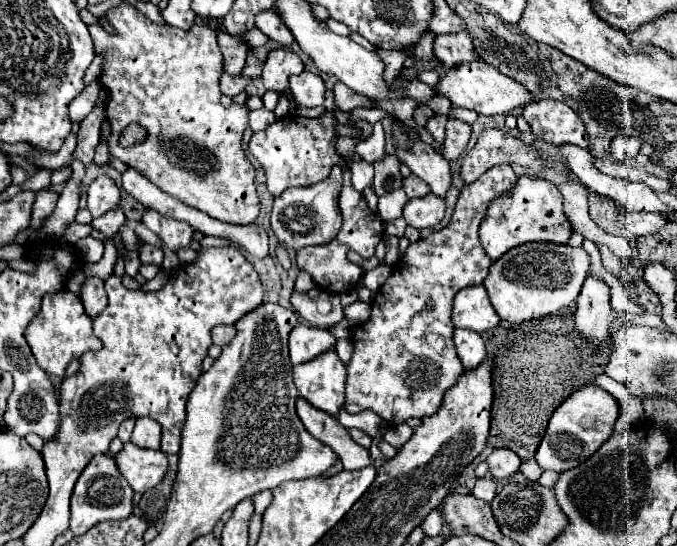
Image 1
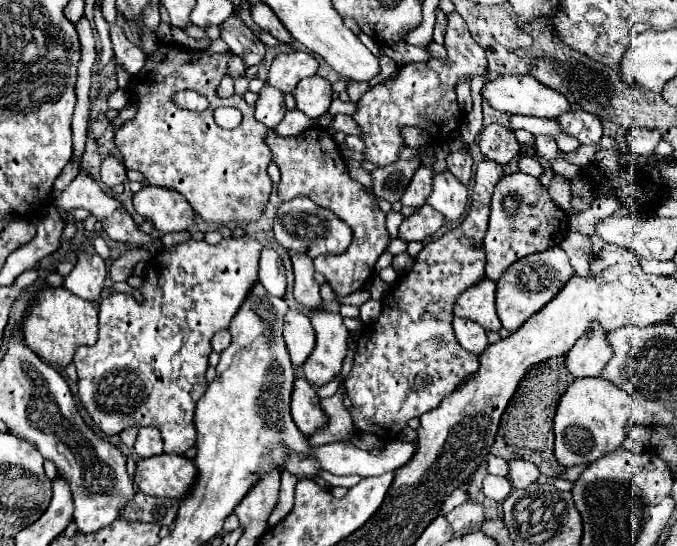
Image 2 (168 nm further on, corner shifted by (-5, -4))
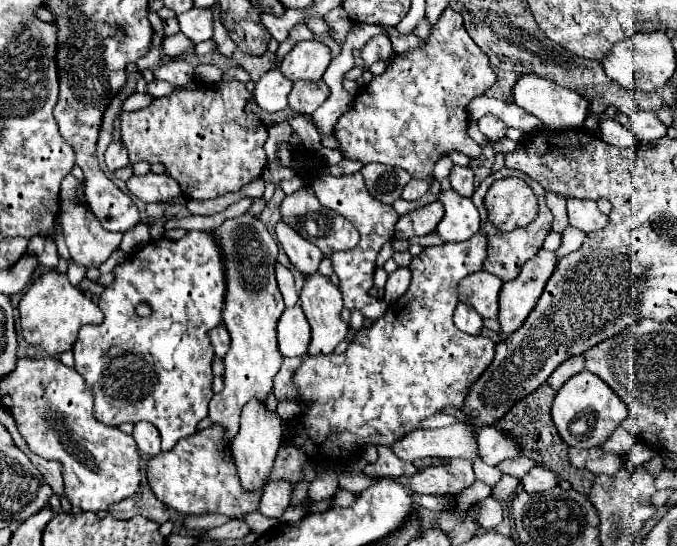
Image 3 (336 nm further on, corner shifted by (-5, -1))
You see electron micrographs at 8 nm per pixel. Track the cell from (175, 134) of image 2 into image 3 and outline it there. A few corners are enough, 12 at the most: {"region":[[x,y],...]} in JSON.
{"region":[[243,83],[175,89],[121,113],[131,163],[187,199],[261,175],[267,127]]}

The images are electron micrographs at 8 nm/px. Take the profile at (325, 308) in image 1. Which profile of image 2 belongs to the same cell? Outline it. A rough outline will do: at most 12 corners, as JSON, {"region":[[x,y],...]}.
{"region":[[291,256],[293,296],[309,312],[323,310],[313,260]]}

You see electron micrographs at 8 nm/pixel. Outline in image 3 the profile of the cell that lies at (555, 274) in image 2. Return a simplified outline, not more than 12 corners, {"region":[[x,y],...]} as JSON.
{"region":[[541,249],[503,283],[499,325],[515,333],[537,305],[557,257]]}

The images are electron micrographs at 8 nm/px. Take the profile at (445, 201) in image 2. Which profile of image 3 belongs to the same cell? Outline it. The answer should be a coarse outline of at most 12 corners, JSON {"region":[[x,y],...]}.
{"region":[[449,189],[435,231],[443,243],[467,241],[479,231],[479,211]]}

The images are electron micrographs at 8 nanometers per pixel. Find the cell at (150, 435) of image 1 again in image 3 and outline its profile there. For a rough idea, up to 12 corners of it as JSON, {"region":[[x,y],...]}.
{"region":[[135,423],[133,439],[147,455],[161,453],[161,435],[151,423]]}

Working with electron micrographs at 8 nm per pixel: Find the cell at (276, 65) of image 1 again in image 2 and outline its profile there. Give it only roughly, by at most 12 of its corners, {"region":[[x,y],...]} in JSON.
{"region":[[303,50],[277,54],[267,84],[283,94],[317,72]]}

